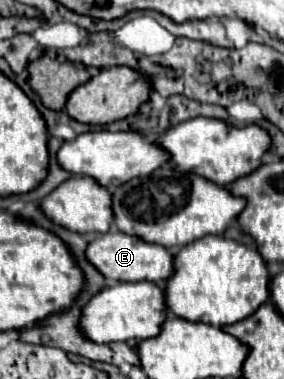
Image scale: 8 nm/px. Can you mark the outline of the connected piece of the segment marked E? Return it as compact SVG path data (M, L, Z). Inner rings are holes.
M112 229L104 235L98 235L88 241L86 247L86 259L106 277L112 281L152 281L152 283L162 283L172 275L172 255L152 243L144 243L138 237L126 235L118 229Z

